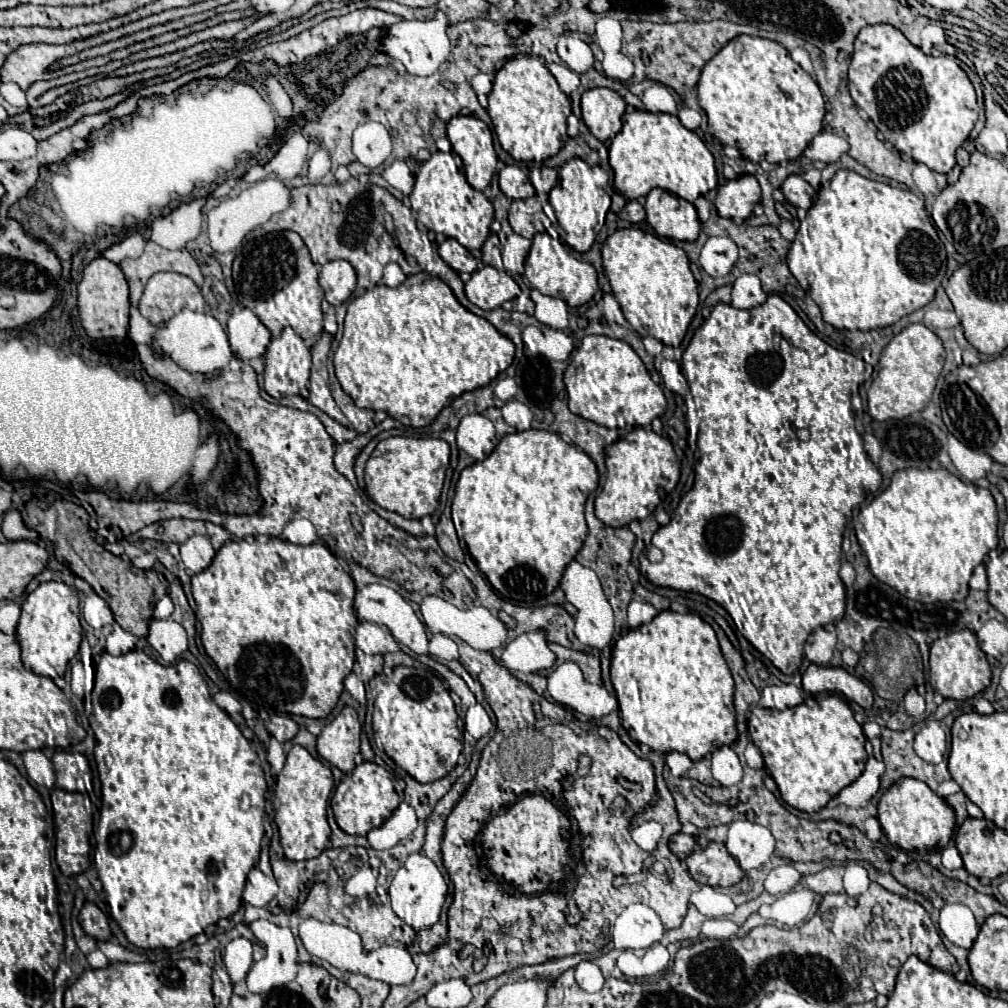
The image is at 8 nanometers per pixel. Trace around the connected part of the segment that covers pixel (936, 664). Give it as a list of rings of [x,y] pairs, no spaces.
[[[964,628],[958,632],[950,632],[944,638],[938,638],[930,646],[930,684],[934,692],[944,698],[968,700],[974,694],[986,690],[990,686],[990,664],[986,654],[978,646],[978,638],[972,630]]]

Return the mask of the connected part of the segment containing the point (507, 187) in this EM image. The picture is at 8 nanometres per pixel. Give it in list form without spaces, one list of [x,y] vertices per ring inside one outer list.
[[[504,166],[500,170],[500,190],[512,200],[534,196],[534,186],[528,180],[528,172],[520,166]]]

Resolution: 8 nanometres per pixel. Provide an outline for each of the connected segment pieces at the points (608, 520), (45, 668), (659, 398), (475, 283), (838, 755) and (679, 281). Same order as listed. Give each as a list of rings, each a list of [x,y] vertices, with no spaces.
[[[636,428],[606,450],[606,482],[596,496],[596,516],[610,528],[644,520],[674,490],[680,478],[680,462],[672,442],[652,430]]]
[[[44,582],[22,604],[22,616],[16,628],[16,640],[22,648],[22,664],[38,676],[64,676],[68,662],[76,656],[82,626],[78,618],[78,596],[64,582]]]
[[[586,336],[582,340],[564,374],[564,384],[570,410],[609,429],[648,426],[666,410],[666,396],[652,382],[640,356],[626,342],[608,336]]]
[[[484,266],[472,274],[464,286],[464,292],[466,298],[482,310],[494,310],[500,308],[506,300],[514,300],[520,294],[520,288],[506,272]]]
[[[834,694],[826,698],[816,698],[812,702],[804,702],[802,706],[786,708],[782,712],[752,708],[748,720],[748,732],[752,742],[760,748],[766,770],[776,780],[782,800],[802,812],[818,812],[820,808],[824,808],[842,788],[852,784],[862,774],[868,760],[864,748],[866,736],[862,732],[862,726],[854,720],[854,712],[848,708],[848,704]]]
[[[626,228],[626,230],[616,230],[612,236],[606,238],[606,242],[602,246],[602,264],[604,264],[604,272],[608,276],[608,282],[612,286],[612,294],[616,298],[616,302],[620,304],[622,314],[630,322],[630,326],[642,338],[652,336],[666,346],[678,348],[688,330],[690,320],[696,314],[696,306],[698,306],[698,282],[694,280],[694,276],[690,272],[686,252],[682,248],[674,246],[672,242],[662,240],[650,232],[644,232],[640,228]]]

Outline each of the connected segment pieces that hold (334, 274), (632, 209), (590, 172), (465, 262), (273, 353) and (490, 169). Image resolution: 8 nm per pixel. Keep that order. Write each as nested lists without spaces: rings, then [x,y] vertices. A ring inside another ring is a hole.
[[[332,260],[320,270],[320,286],[332,306],[346,302],[356,286],[356,272],[346,260]]]
[[[630,200],[630,202],[626,202],[619,216],[623,220],[628,220],[631,224],[638,224],[638,222],[642,222],[646,218],[646,212],[644,212],[644,206],[640,202]]]
[[[580,158],[568,160],[558,173],[558,183],[549,193],[549,202],[556,212],[560,228],[572,236],[564,242],[572,246],[576,252],[590,250],[598,230],[605,224],[606,216],[611,206],[611,196],[607,192],[609,176],[600,166],[590,166]]]
[[[446,238],[440,246],[438,246],[438,252],[442,256],[442,260],[456,272],[468,272],[472,274],[476,268],[478,268],[478,262],[476,258],[462,246],[458,244],[456,240],[452,238]]]
[[[284,328],[278,338],[272,338],[264,354],[264,364],[264,390],[272,398],[294,396],[308,386],[310,350],[292,328]]]
[[[454,116],[448,122],[452,150],[464,162],[464,174],[474,190],[484,190],[496,174],[496,152],[490,128],[476,116]]]

